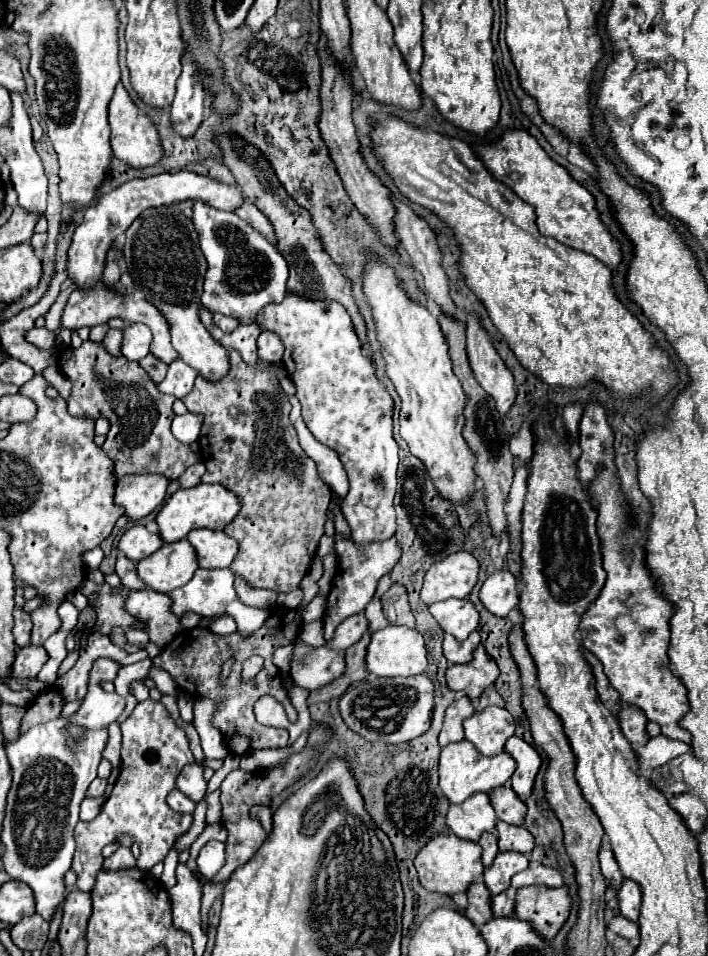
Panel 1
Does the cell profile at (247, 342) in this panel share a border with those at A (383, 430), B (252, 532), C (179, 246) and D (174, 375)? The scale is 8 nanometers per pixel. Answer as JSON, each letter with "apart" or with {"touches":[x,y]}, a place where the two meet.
{"A":{"touches":[257,326]},"B":{"touches":[242,360]},"C":{"touches":[209,332]},"D":"apart"}

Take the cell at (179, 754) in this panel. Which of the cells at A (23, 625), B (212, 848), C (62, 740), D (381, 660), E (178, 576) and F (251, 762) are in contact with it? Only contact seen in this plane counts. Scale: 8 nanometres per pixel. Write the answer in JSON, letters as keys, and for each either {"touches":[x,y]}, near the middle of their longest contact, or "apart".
{"A":"apart","B":"apart","C":{"touches":[74,843]},"D":"apart","E":"apart","F":"apart"}

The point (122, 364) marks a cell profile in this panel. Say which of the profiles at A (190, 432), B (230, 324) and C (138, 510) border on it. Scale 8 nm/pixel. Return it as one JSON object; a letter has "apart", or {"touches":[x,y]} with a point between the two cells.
{"A":{"touches":[174,436]},"B":"apart","C":{"touches":[143,473]}}

